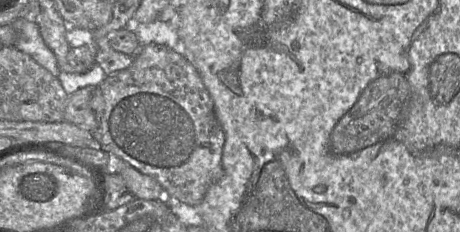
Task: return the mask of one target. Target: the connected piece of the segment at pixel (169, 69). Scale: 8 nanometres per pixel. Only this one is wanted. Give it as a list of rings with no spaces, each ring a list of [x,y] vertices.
[[[164,45],[138,47],[132,65],[113,73],[96,87],[92,109],[98,120],[93,137],[105,152],[117,156],[143,174],[153,177],[165,190],[169,201],[198,206],[210,186],[224,175],[222,153],[225,133],[204,82],[182,51]]]

